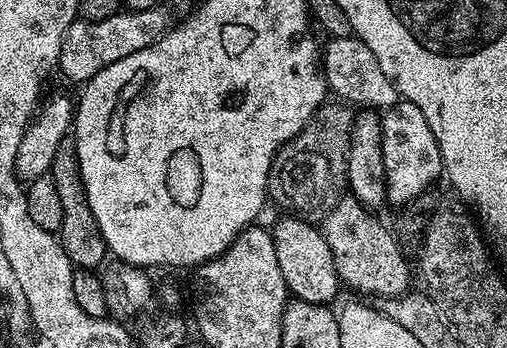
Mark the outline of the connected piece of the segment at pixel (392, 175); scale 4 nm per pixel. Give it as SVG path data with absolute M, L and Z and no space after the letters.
M399 99L398 102L385 109L381 117L383 136L383 158L384 174L386 175L386 198L391 205L398 205L406 197L416 198L421 192L430 188L435 183L437 176L443 175L442 155L440 146L432 134L432 129L428 127L428 121L424 119L424 114L420 114L420 109L412 102Z

